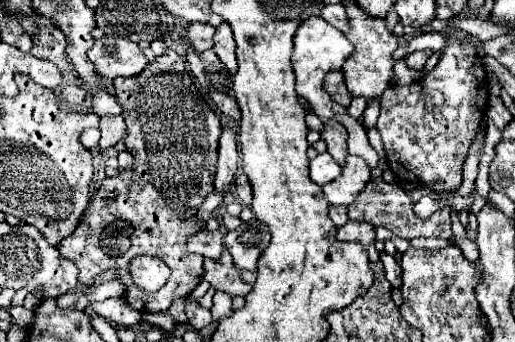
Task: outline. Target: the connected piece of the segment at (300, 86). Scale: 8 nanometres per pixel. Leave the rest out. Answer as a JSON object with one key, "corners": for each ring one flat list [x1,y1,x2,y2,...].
{"corners":[[312,16,302,22,302,26,294,34,294,52,292,52,292,68,296,74,296,92,310,104,310,112,316,114,324,124,328,120,338,120,338,122,348,122,346,120,346,108,340,104,334,106,334,100,330,94,324,90,324,78,330,70,340,70,346,58,354,52,354,44,348,42,348,38,330,26,326,20,320,16]]}

